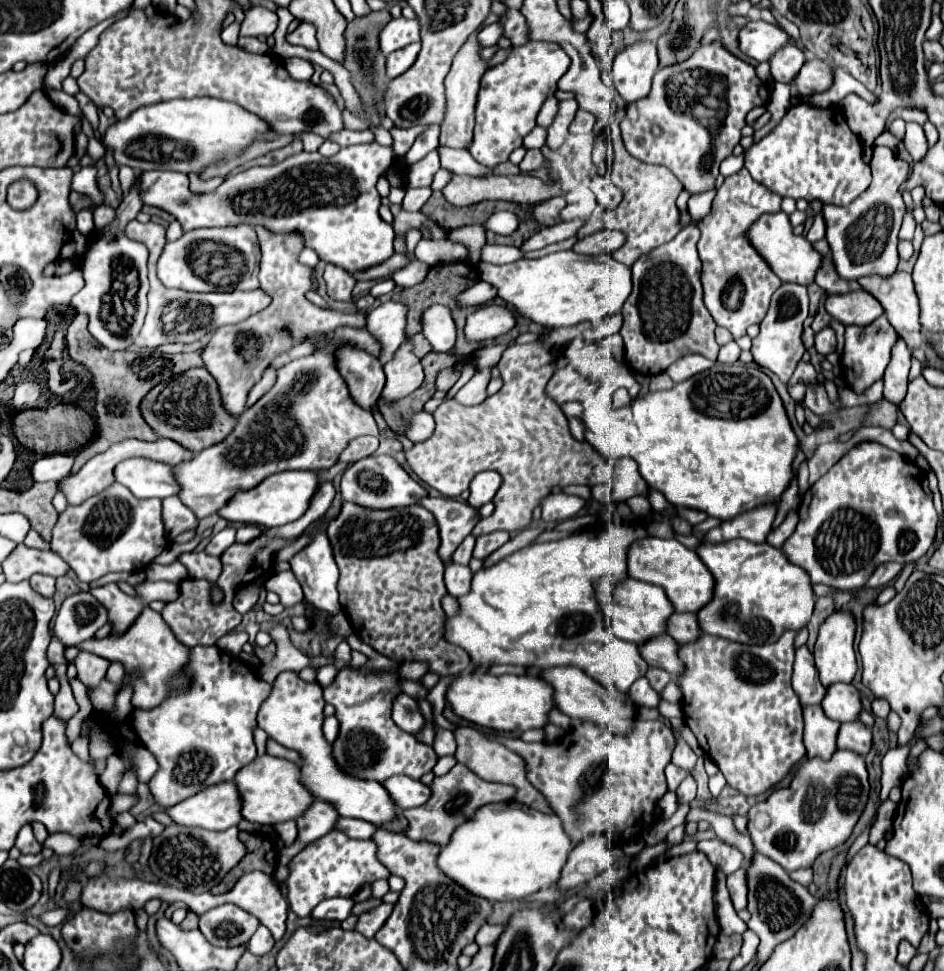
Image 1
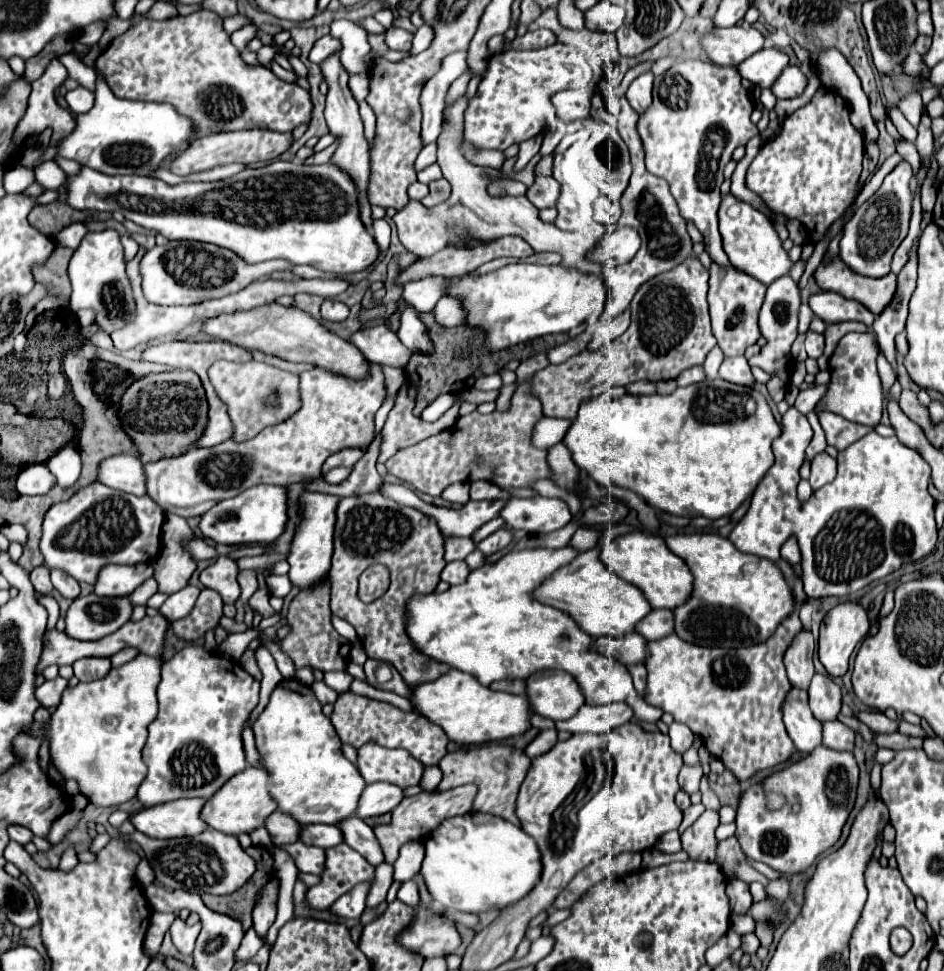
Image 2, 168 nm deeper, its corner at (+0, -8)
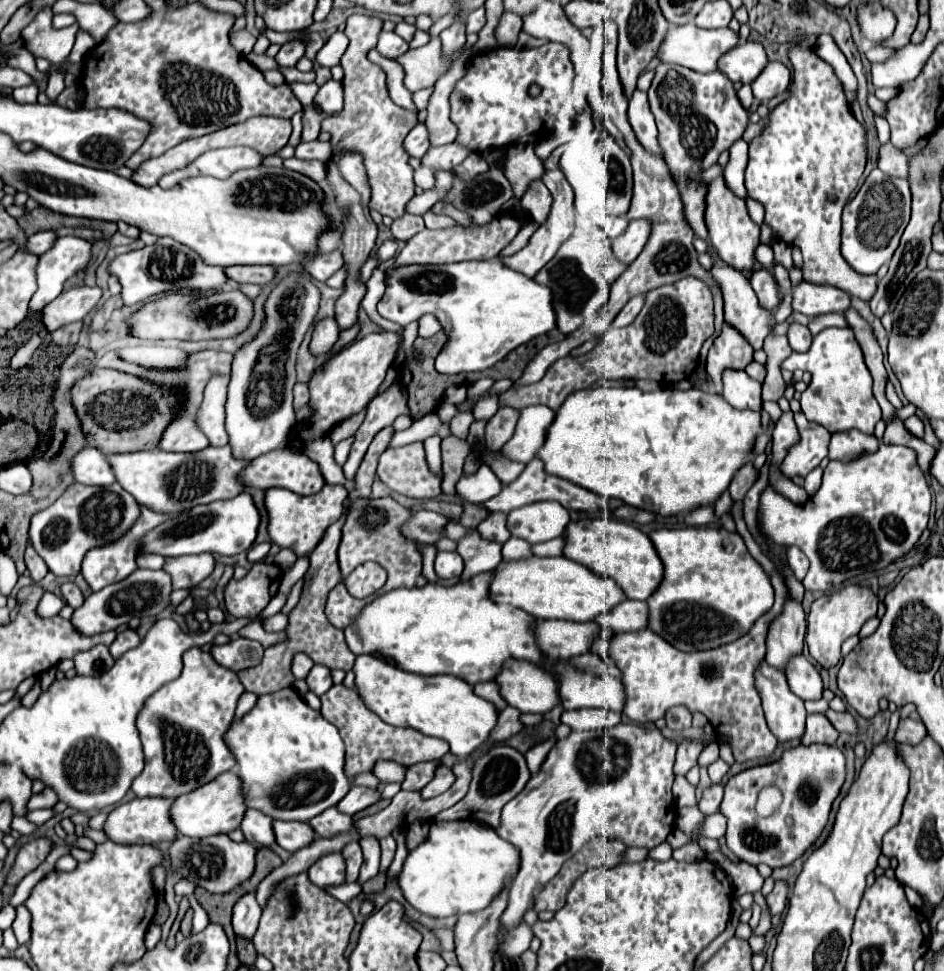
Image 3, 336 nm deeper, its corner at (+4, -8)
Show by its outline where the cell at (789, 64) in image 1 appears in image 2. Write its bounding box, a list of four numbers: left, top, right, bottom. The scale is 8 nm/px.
[737,49,789,89]

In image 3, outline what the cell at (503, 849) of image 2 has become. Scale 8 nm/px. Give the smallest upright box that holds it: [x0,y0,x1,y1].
[399,819,521,917]

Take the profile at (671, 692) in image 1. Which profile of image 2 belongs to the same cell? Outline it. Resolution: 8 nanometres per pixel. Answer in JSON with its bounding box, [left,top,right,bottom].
[405,547,663,723]

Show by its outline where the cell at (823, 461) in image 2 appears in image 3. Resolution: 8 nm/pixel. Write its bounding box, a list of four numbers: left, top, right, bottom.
[805,467,823,495]

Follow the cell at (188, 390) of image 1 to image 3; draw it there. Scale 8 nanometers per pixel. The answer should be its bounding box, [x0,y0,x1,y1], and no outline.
[71,369,183,455]

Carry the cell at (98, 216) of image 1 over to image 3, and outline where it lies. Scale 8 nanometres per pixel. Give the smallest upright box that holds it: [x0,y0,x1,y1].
[29,231,59,255]

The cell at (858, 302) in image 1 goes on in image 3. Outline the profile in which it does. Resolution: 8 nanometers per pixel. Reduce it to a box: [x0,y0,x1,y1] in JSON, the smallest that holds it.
[793,281,851,317]

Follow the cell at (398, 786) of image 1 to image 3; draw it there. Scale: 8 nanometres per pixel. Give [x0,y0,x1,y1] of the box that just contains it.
[337,787,381,815]

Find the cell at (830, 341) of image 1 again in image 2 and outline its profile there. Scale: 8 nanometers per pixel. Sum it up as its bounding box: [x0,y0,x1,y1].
[805,331,825,359]

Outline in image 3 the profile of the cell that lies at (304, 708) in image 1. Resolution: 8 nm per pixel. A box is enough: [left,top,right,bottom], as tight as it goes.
[225,687,351,821]

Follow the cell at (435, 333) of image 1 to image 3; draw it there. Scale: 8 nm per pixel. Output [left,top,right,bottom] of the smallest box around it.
[377,261,557,375]

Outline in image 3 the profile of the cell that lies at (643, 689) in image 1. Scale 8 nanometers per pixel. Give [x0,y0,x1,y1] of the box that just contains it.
[561,709,621,731]

